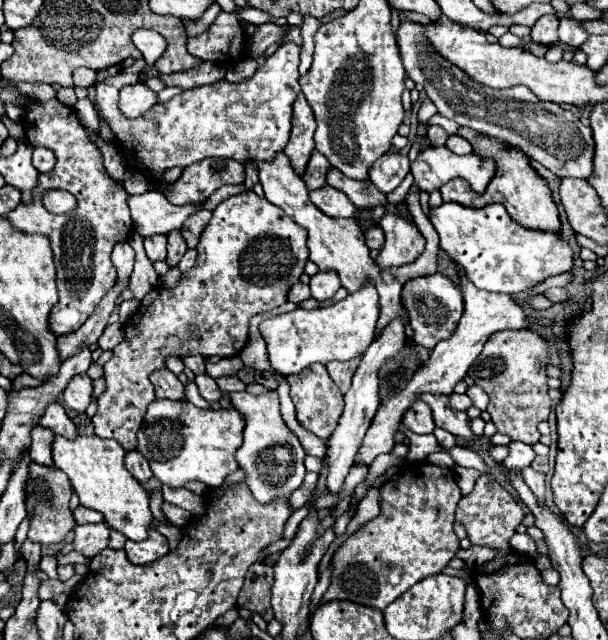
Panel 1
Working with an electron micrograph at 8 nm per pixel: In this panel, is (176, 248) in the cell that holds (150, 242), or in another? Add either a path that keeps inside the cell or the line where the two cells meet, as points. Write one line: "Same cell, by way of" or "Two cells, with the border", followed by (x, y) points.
Two cells, with the border (166, 234), (166, 260)

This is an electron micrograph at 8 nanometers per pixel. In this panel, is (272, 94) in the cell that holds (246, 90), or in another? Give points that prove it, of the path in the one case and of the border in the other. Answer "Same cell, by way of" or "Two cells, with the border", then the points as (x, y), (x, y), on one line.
Same cell, by way of (259, 98)

